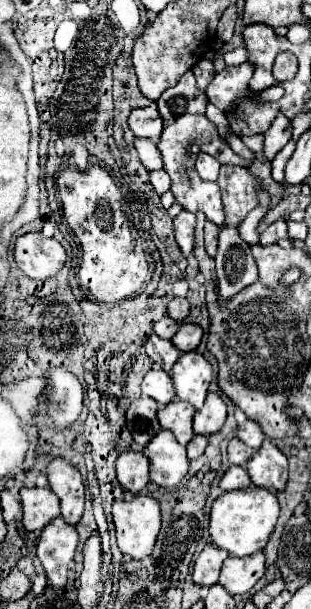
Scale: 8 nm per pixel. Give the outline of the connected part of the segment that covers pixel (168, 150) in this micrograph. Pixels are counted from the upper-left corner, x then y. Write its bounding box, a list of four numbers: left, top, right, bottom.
[158,72,246,226]

